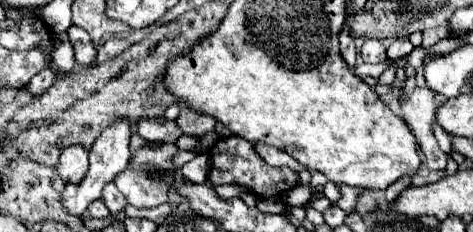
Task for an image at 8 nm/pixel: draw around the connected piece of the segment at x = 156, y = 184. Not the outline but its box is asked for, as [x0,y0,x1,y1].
[115,143,177,209]

